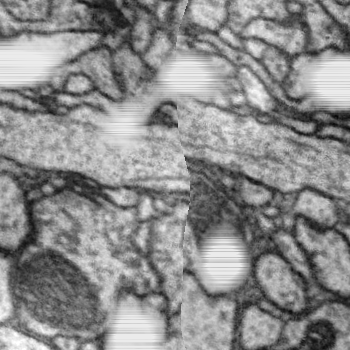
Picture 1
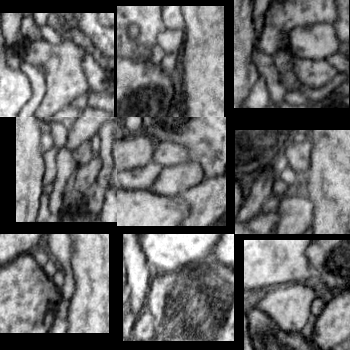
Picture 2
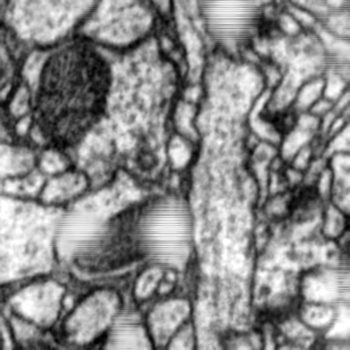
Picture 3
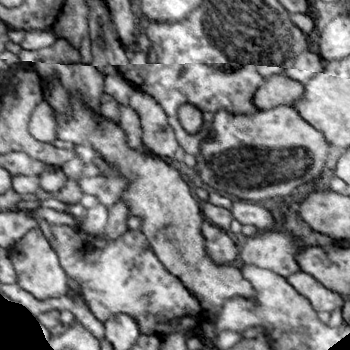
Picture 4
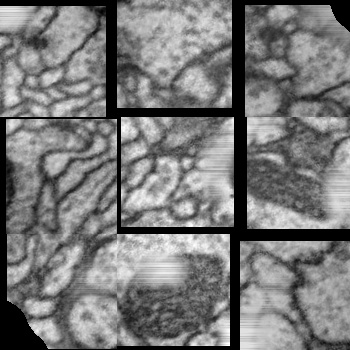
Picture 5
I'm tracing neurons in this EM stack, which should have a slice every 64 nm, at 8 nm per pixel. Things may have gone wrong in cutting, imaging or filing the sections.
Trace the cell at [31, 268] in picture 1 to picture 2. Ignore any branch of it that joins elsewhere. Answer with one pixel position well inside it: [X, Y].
[211, 322]

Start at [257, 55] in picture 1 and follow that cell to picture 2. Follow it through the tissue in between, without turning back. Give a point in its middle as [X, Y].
[112, 211]

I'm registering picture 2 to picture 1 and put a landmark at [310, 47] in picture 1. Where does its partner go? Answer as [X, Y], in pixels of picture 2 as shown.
[338, 39]

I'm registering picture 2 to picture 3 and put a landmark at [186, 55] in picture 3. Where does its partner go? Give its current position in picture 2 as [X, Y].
[62, 271]

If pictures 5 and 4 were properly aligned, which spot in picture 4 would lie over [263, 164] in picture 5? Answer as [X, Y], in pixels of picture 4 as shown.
[243, 178]

